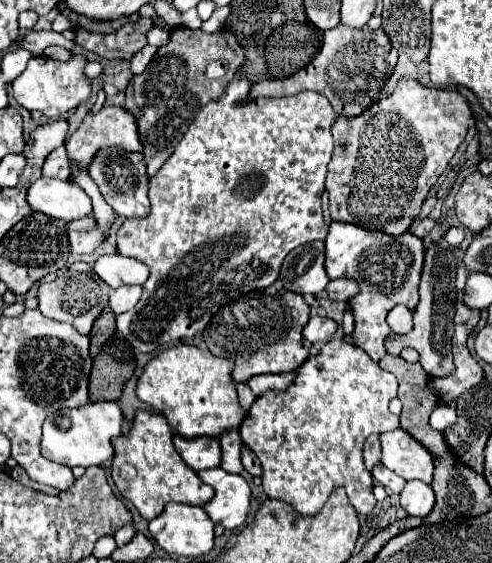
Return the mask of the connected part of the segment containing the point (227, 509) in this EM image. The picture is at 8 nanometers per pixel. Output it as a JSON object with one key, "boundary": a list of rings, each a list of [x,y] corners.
{"boundary":[[[220,467],[198,471],[198,477],[216,491],[212,501],[204,505],[210,519],[224,529],[236,529],[244,525],[252,497],[250,485],[244,481],[244,477],[226,473]]]}

